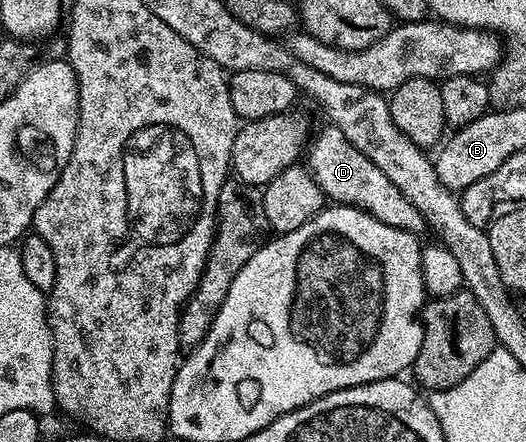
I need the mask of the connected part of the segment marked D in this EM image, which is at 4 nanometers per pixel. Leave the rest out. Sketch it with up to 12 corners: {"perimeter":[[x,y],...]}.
{"perimeter":[[334,128],[308,148],[323,197],[425,233],[409,198]]}

